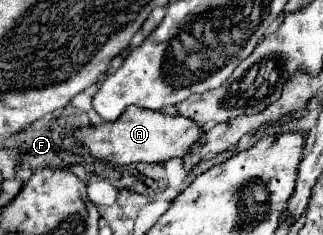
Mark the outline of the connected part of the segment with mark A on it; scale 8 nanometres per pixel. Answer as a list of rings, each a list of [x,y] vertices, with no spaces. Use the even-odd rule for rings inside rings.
[[[129,106],[115,122],[101,122],[99,126],[79,128],[73,132],[73,138],[83,144],[91,152],[91,156],[111,164],[159,164],[167,162],[169,158],[185,156],[185,152],[189,152],[189,148],[201,138],[201,134],[201,128],[189,118]]]

